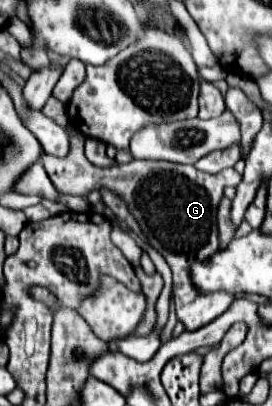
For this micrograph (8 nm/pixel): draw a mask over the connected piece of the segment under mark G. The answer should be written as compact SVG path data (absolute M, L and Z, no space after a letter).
M69 124L73 132L69 136L69 158L53 158L43 154L41 164L49 170L49 178L53 186L61 194L73 196L87 196L93 190L109 190L119 196L131 216L137 220L143 236L147 242L167 260L173 272L173 302L177 308L179 320L185 324L187 330L197 330L217 316L221 316L235 300L233 294L221 292L201 292L193 280L189 266L197 260L207 260L221 252L219 244L219 228L217 228L217 208L223 198L225 186L237 186L241 176L229 168L219 174L197 172L195 166L183 166L173 162L157 162L157 160L131 160L129 164L117 164L109 168L93 166L84 154L86 137L73 125Z

